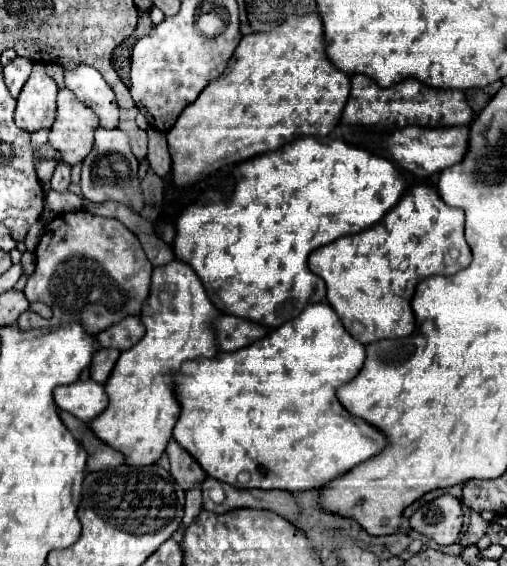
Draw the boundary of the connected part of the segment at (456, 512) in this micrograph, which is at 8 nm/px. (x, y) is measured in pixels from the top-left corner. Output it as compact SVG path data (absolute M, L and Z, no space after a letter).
M443 494L429 502L427 506L419 508L409 518L409 524L413 530L425 534L427 538L435 540L441 546L455 544L461 536L463 526L461 502L449 494Z

